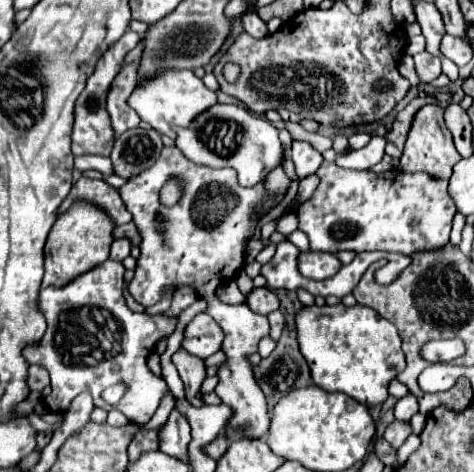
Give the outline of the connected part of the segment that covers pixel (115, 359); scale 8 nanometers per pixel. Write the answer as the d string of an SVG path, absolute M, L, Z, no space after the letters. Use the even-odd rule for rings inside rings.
M106 260L100 266L92 268L90 272L82 274L80 278L74 278L64 288L42 288L38 292L38 310L42 310L48 328L42 336L42 342L38 342L38 346L26 346L24 354L26 354L28 364L38 364L38 366L46 368L50 374L52 392L44 398L44 406L50 412L64 414L70 408L70 402L74 400L74 396L78 396L84 388L92 392L94 404L98 408L102 408L106 412L116 408L130 422L136 422L136 424L146 424L154 416L154 412L158 410L162 396L168 392L168 384L162 376L156 376L150 372L150 368L146 366L146 358L154 352L154 344L160 338L174 332L176 318L166 318L160 314L150 316L144 312L132 312L124 302L122 284L124 284L124 266L120 262ZM82 352L88 354L88 360L92 362L92 366L82 364ZM118 382L124 382L128 386L128 392L124 394L124 398L116 406L110 406L100 398L100 394L104 388L118 384Z

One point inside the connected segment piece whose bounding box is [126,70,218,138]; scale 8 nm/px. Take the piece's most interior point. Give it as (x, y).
(173, 99)

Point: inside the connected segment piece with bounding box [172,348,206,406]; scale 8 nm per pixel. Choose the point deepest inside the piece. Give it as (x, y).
(192, 371)

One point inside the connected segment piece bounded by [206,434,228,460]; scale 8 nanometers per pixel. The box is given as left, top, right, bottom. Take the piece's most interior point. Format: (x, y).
(218, 447)

